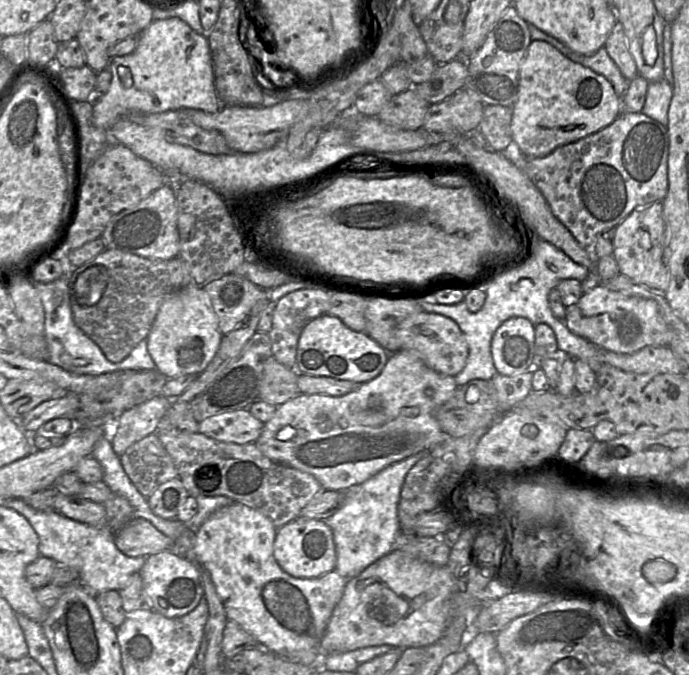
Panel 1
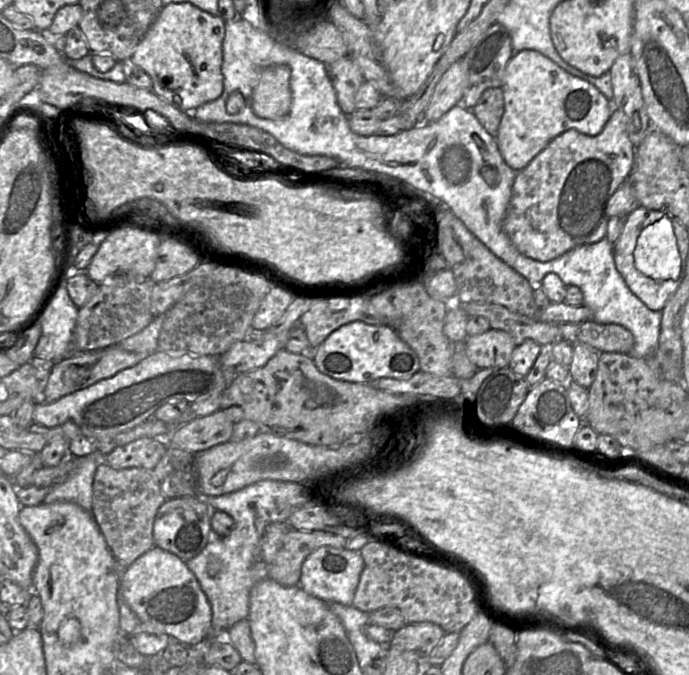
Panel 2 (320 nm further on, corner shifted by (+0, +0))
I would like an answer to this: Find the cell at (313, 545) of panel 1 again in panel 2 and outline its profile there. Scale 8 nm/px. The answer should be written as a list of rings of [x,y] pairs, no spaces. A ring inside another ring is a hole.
[[[322,546],[304,560],[299,585],[306,593],[326,603],[351,606],[363,569],[364,560],[360,551]]]

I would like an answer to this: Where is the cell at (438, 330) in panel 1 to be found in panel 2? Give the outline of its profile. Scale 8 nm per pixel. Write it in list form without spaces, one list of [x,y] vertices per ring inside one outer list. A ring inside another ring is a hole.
[[[502,330],[488,331],[468,336],[465,340],[466,354],[478,369],[499,370],[509,367],[512,354],[517,347],[513,337]]]

